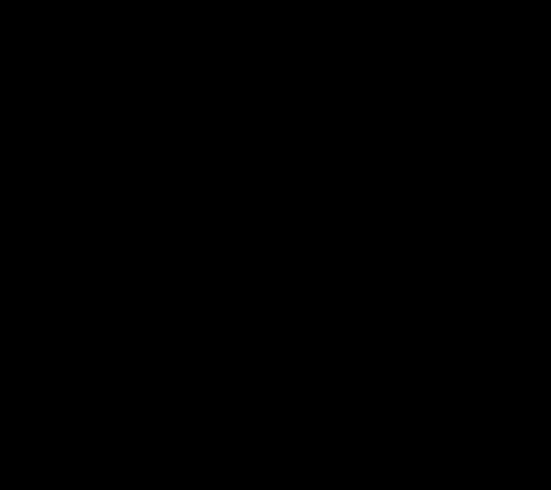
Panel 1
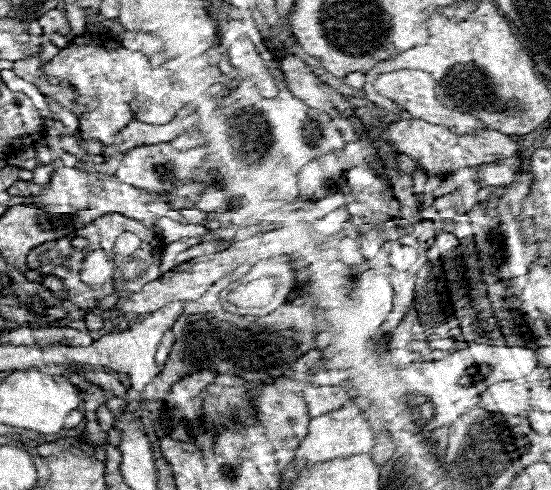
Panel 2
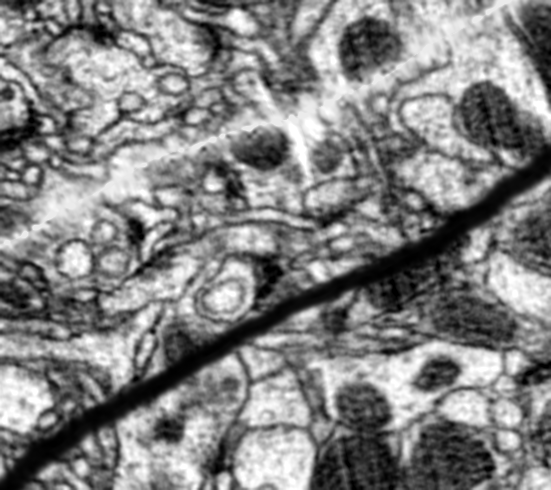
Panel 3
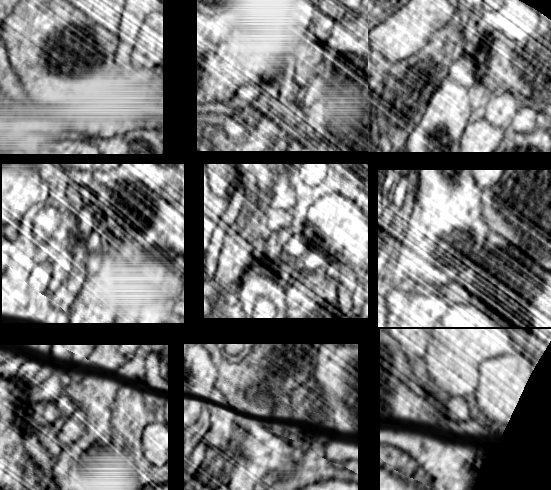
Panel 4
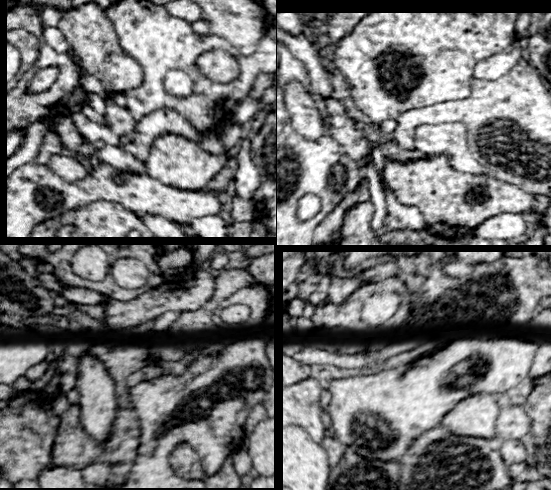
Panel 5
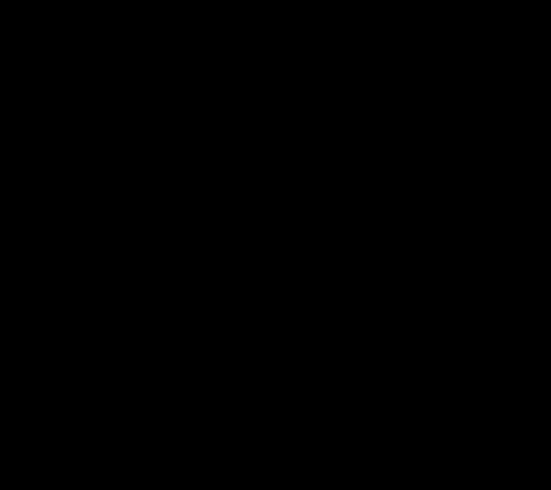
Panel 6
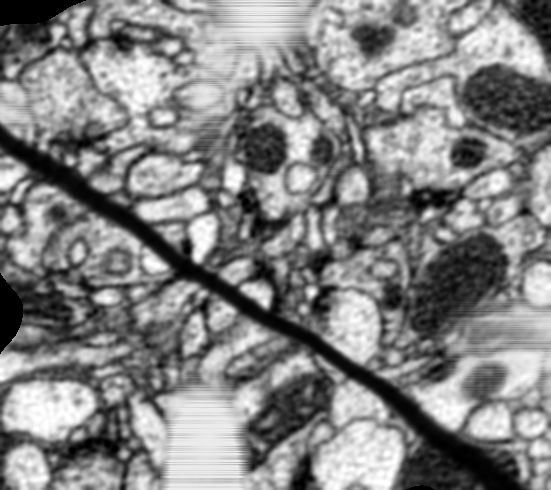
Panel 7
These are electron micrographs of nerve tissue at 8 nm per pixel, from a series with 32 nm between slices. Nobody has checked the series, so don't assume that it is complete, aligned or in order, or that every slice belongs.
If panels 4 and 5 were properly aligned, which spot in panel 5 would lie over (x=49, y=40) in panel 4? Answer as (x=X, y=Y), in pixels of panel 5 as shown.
(x=400, y=47)

